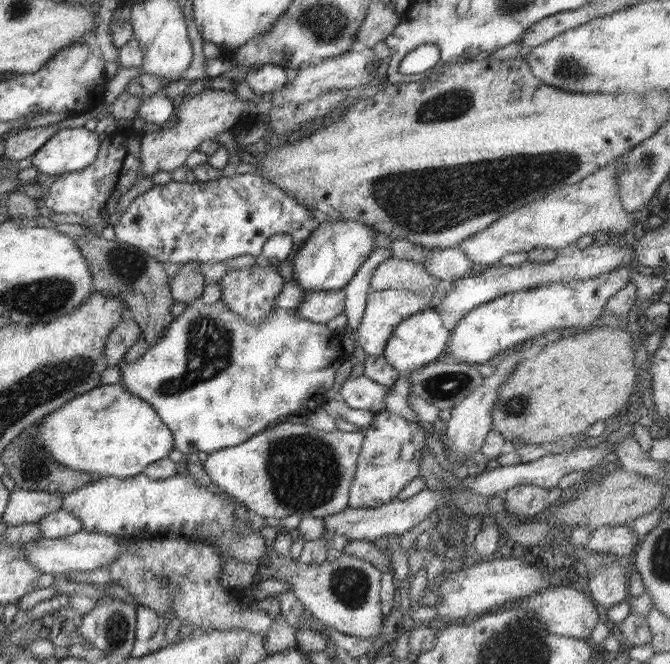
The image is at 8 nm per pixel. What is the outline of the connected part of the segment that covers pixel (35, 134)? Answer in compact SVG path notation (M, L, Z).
M52 124L44 128L24 129L5 141L4 156L11 163L28 158L28 156L32 156L37 150L40 150L40 147L44 146L59 130Z

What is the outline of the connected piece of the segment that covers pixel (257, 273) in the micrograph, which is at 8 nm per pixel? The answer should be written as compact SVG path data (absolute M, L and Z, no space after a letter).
M260 264L248 265L235 270L229 269L226 276L220 280L221 299L230 307L232 312L240 315L246 323L260 323L262 318L270 315L274 310L274 299L286 285L278 274L278 264L260 266Z

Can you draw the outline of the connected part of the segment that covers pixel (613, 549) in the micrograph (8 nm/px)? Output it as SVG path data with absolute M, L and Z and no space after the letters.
M604 526L590 531L587 548L592 554L632 558L639 540L626 526Z

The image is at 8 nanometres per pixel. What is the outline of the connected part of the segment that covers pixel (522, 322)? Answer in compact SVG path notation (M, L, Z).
M627 267L622 268L614 268L610 272L604 272L604 274L600 274L600 276L596 276L596 278L586 278L586 280L560 280L560 282L548 282L545 286L542 287L533 287L527 290L520 290L511 294L501 295L498 298L492 298L492 300L488 300L488 302L484 302L484 304L480 304L480 306L476 306L472 312L469 312L461 318L456 324L451 326L450 332L450 342L446 344L446 356L451 358L452 362L468 362L468 364L485 364L488 360L492 360L495 358L496 354L500 354L500 352L504 352L507 348L518 349L522 343L526 340L529 340L536 336L544 336L546 332L550 332L550 330L576 330L579 332L580 330L588 330L594 326L594 324L598 324L597 321L600 318L600 314L602 310L606 308L606 304L608 303L609 298L614 297L620 290L623 290L624 287L630 282L630 271Z

